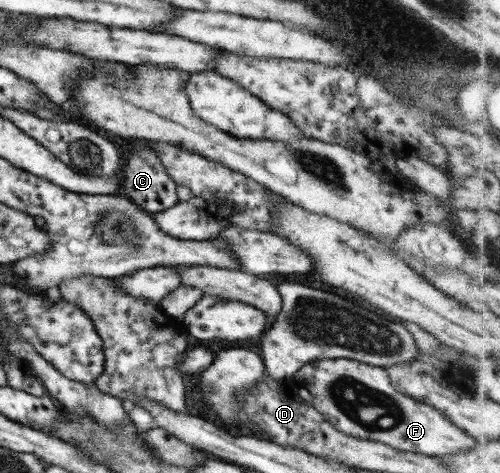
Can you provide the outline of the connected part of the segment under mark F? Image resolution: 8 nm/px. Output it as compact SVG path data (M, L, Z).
M350 358L315 360L300 369L300 381L308 389L314 385L314 397L306 397L304 401L321 413L336 431L348 437L436 457L460 453L478 443L437 409L394 390L384 368Z

